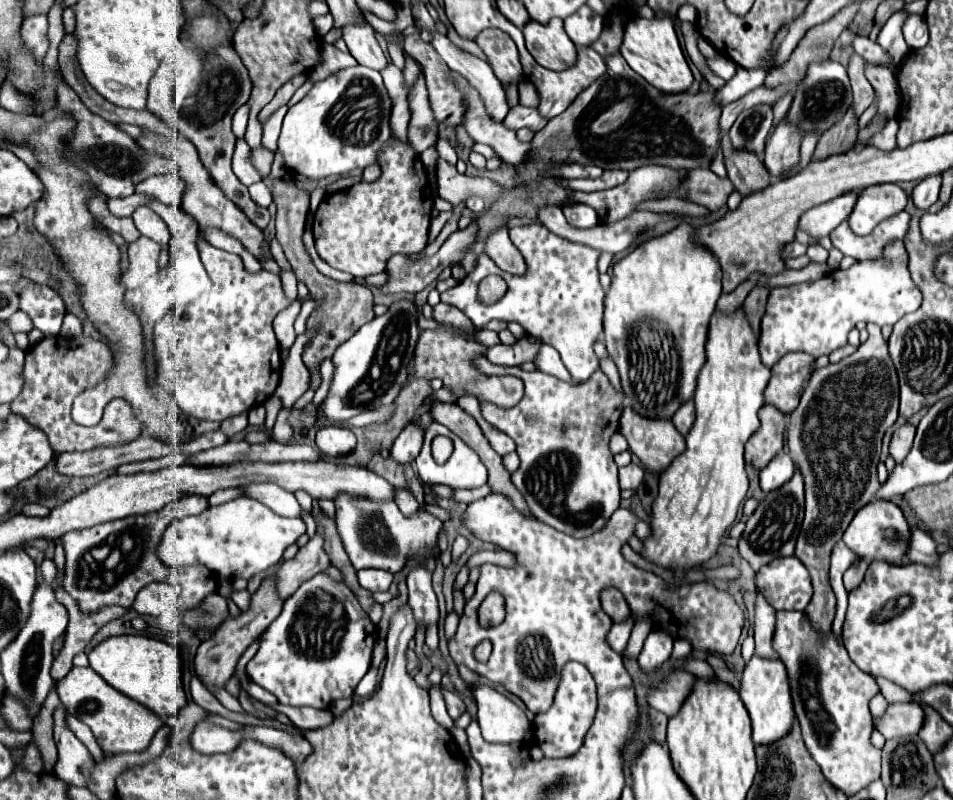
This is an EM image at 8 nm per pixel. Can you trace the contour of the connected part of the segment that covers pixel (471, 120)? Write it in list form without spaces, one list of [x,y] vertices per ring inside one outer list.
[[[452,72],[452,78],[454,78],[456,86],[466,94],[468,114],[466,114],[464,128],[468,130],[472,140],[480,142],[480,144],[488,144],[490,148],[494,148],[496,154],[504,162],[510,162],[514,166],[524,164],[524,161],[528,160],[528,154],[532,152],[532,144],[530,142],[520,142],[516,138],[514,130],[508,130],[502,122],[494,122],[486,114],[480,94],[468,84],[468,80],[464,80],[456,72]]]

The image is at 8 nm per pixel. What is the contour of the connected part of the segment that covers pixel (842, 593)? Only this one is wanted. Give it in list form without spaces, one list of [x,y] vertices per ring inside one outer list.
[[[844,542],[836,544],[834,552],[832,552],[832,566],[830,566],[830,584],[832,584],[832,590],[838,598],[838,606],[836,606],[836,618],[834,618],[834,624],[832,624],[832,632],[834,636],[840,640],[842,636],[842,622],[844,622],[844,614],[846,614],[846,588],[842,584],[842,574],[844,570],[854,562],[858,560],[854,552],[850,552],[846,548]]]

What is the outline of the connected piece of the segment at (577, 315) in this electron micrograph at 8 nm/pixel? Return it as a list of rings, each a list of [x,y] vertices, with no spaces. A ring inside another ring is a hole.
[[[540,224],[510,228],[510,240],[516,248],[520,248],[528,264],[526,276],[512,276],[500,270],[488,256],[480,256],[474,272],[458,286],[442,292],[440,300],[462,310],[478,330],[482,330],[490,320],[522,324],[530,336],[542,338],[560,352],[570,374],[584,374],[584,380],[588,380],[600,366],[594,354],[594,342],[602,332],[604,312],[604,288],[598,280],[600,250],[578,242],[568,242],[566,238],[548,232],[548,228]],[[488,274],[498,274],[508,282],[508,292],[492,306],[480,304],[476,296],[478,282]]]

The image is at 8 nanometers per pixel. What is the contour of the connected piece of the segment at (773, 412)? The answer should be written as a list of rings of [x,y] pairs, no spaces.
[[[764,404],[758,416],[760,416],[760,428],[746,444],[746,462],[760,470],[784,446],[784,414],[778,408]]]

